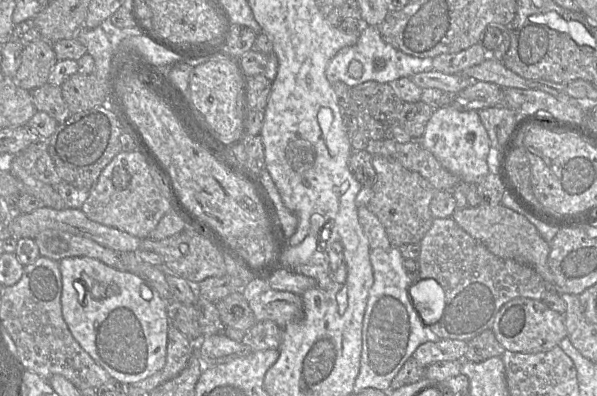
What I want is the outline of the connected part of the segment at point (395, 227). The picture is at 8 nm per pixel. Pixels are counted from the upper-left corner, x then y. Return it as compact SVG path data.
M373 156L376 171L374 196L367 205L384 226L392 247L419 244L432 226L430 203L437 190L419 173L406 169L394 157Z

